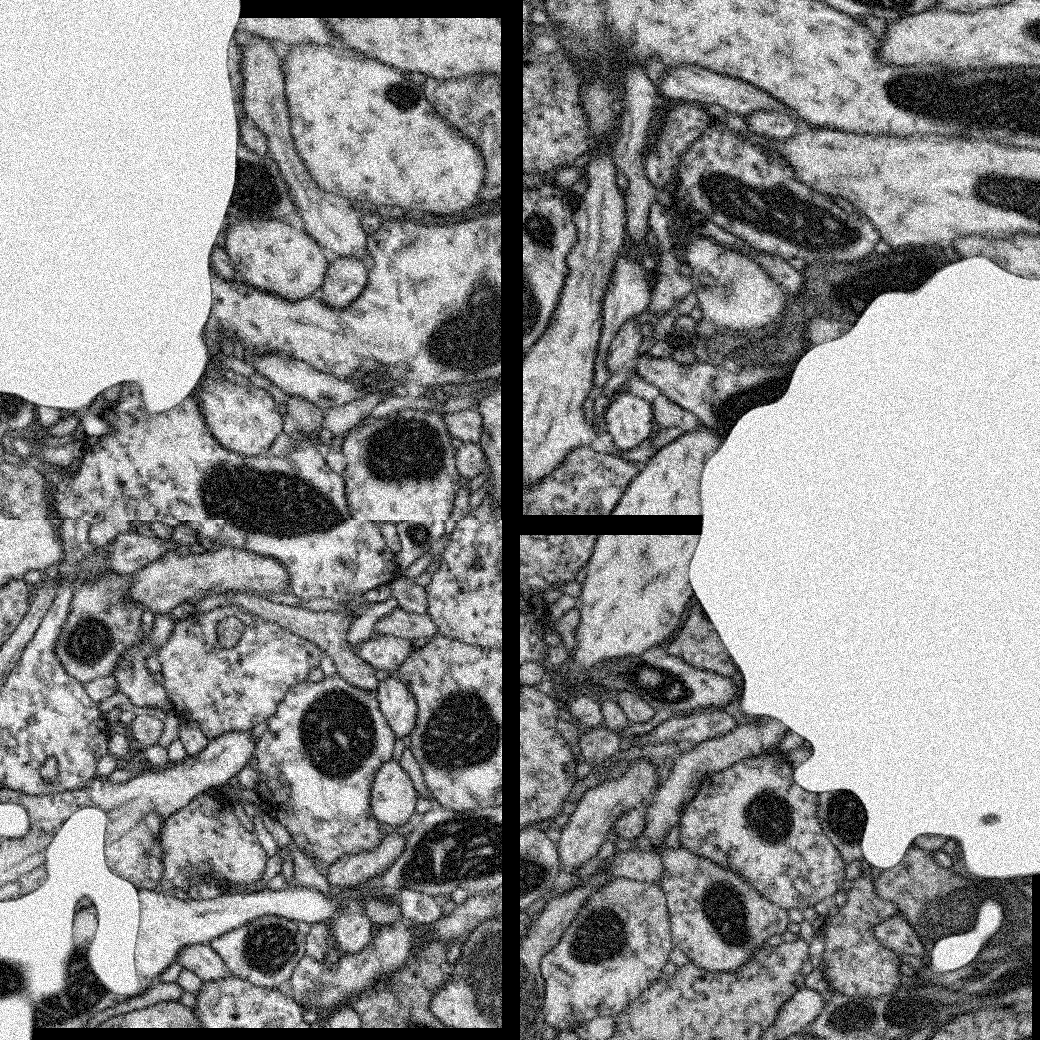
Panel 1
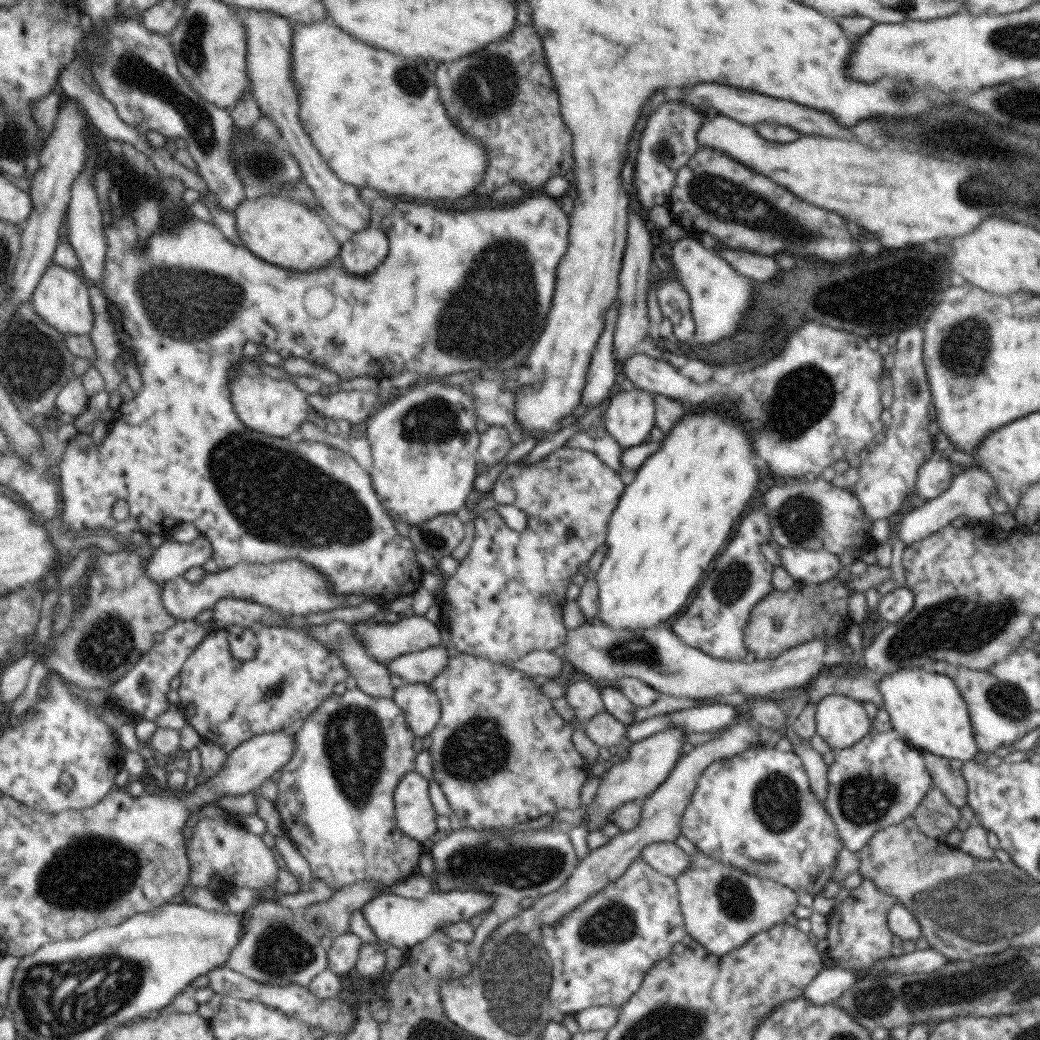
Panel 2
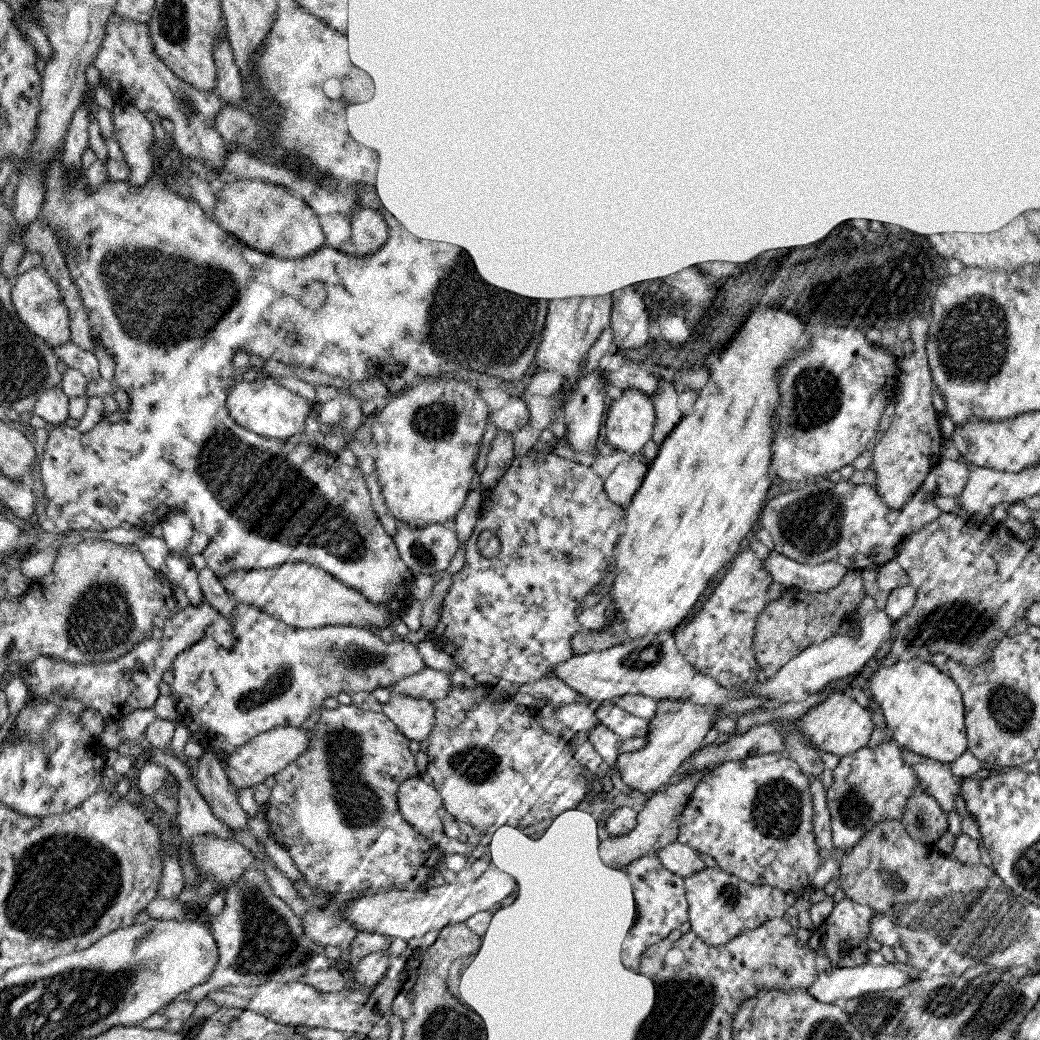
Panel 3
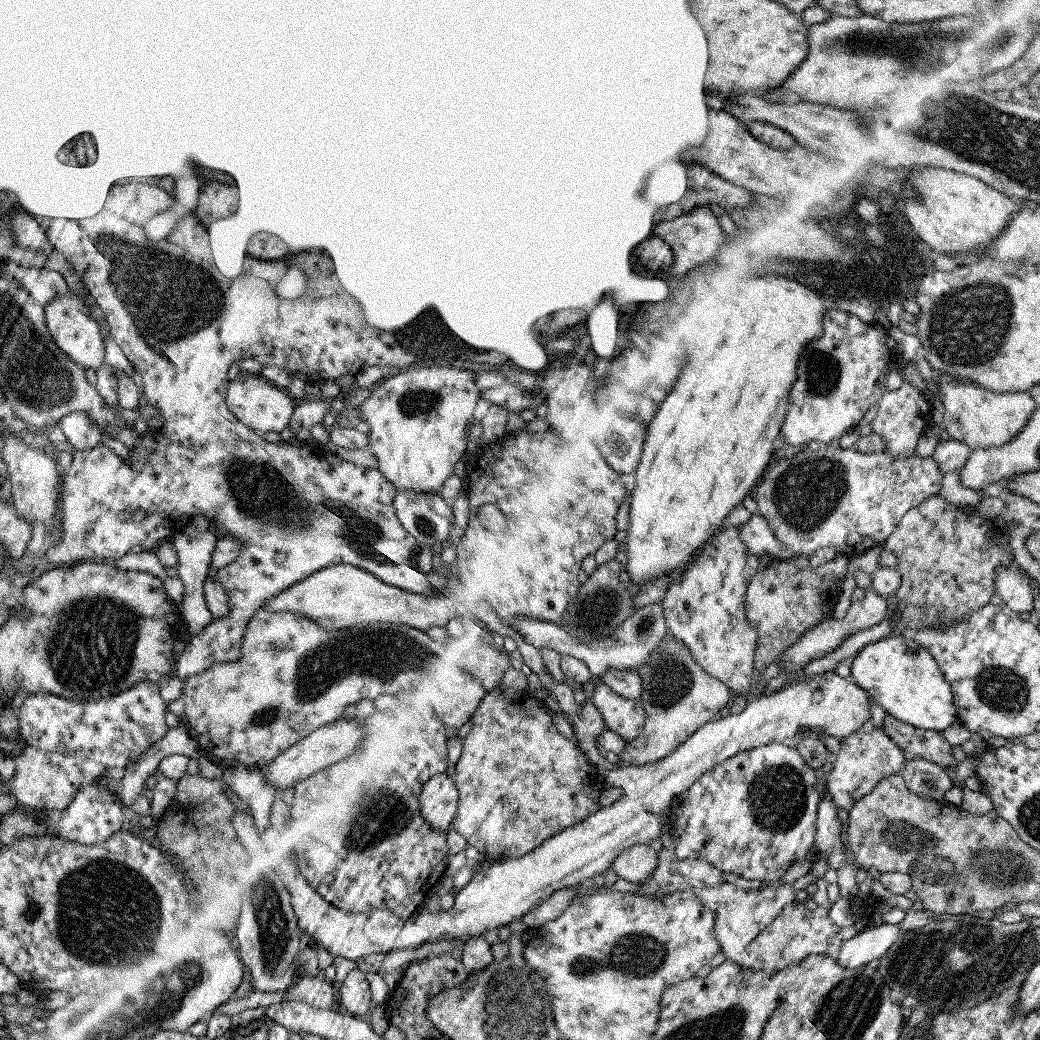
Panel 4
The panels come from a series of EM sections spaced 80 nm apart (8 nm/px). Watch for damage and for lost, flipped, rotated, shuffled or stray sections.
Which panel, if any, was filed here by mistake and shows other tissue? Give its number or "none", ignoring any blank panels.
none

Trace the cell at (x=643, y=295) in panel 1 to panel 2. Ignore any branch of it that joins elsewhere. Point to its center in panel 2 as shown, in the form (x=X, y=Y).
(x=601, y=376)

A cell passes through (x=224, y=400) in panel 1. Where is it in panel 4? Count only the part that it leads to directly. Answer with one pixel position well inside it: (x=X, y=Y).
(x=259, y=405)

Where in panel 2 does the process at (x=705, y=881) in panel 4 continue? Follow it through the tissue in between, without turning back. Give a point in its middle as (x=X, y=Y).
(x=667, y=859)

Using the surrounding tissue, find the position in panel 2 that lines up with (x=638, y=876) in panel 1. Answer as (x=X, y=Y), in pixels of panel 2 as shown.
(x=646, y=861)

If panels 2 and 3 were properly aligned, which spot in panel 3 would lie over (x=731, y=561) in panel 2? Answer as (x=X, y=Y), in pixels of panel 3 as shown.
(x=739, y=576)

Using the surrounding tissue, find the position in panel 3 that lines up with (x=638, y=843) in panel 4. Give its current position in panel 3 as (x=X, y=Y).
(x=622, y=814)

